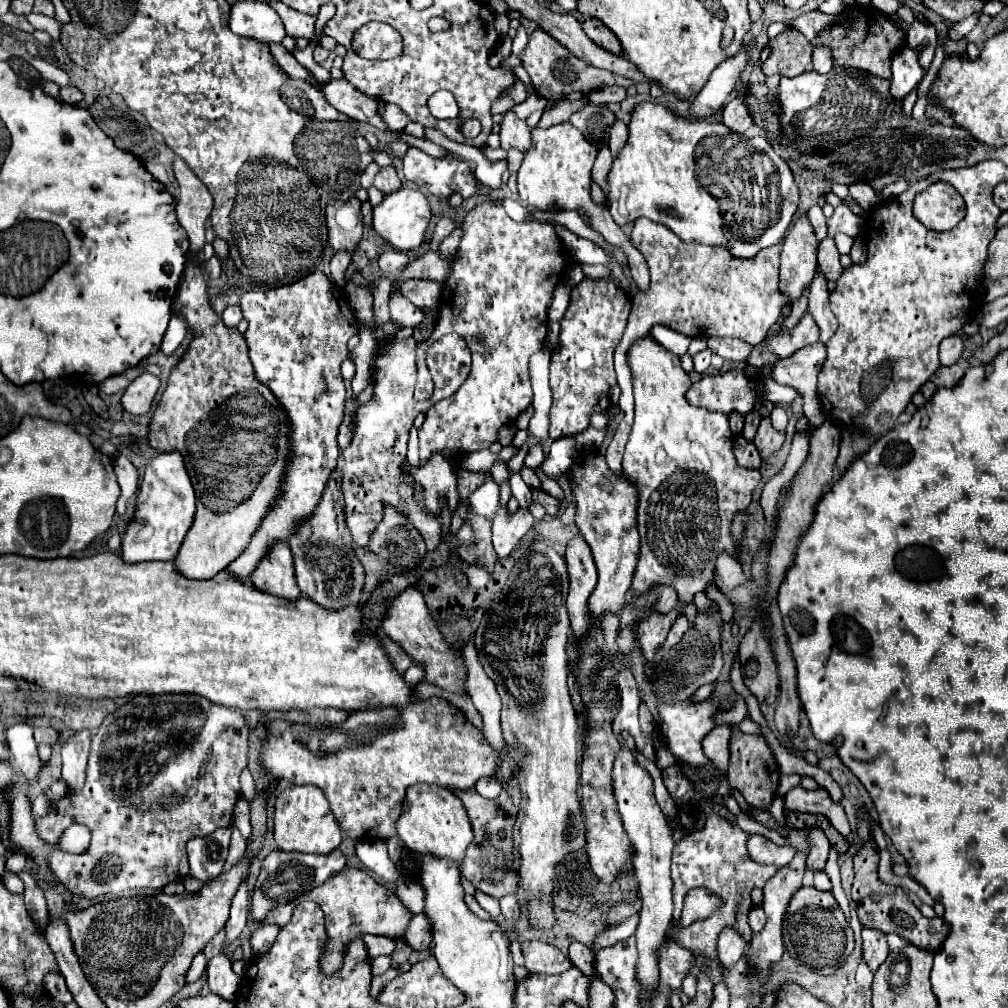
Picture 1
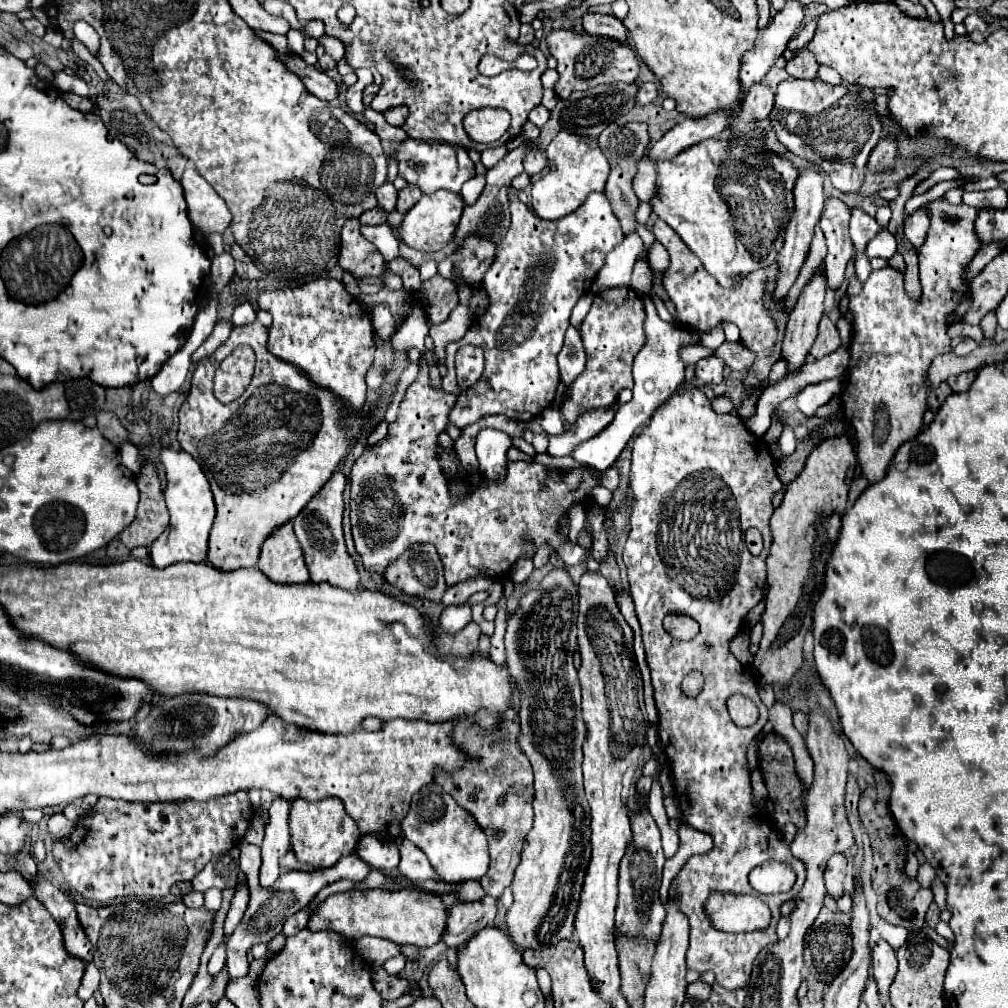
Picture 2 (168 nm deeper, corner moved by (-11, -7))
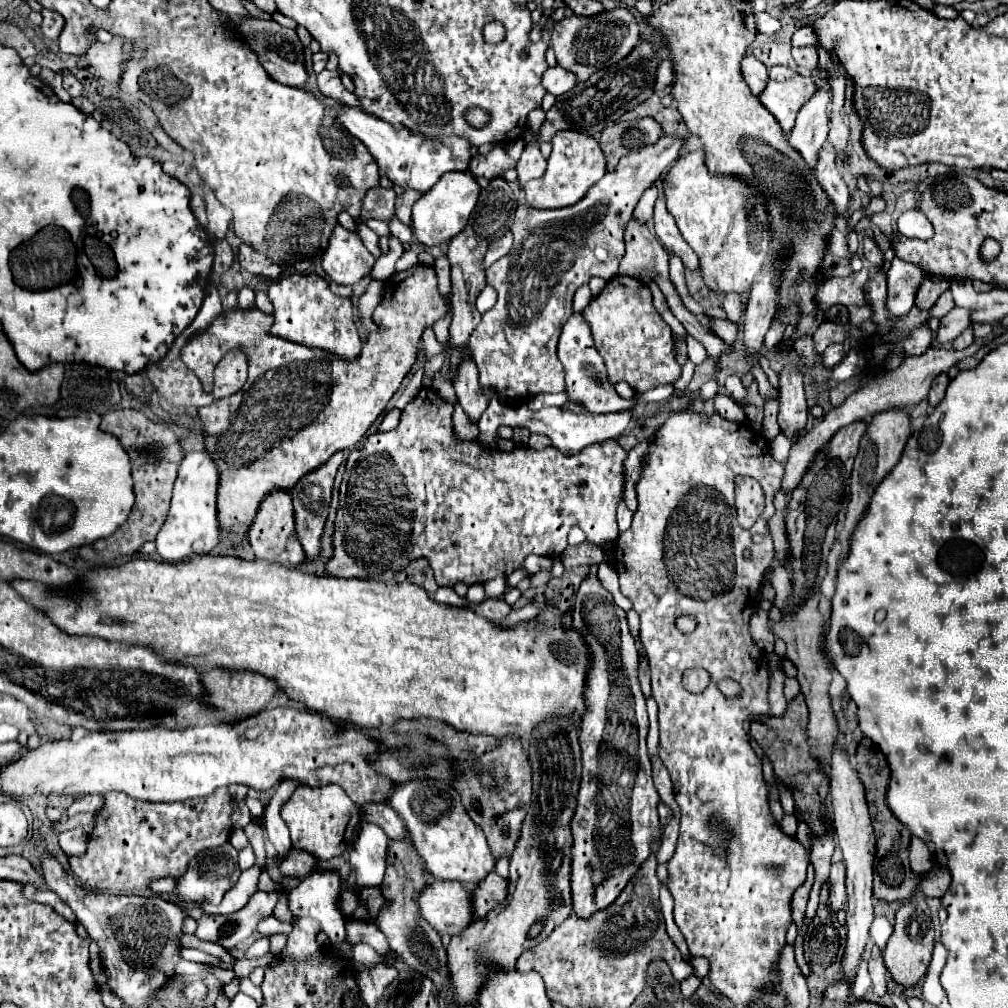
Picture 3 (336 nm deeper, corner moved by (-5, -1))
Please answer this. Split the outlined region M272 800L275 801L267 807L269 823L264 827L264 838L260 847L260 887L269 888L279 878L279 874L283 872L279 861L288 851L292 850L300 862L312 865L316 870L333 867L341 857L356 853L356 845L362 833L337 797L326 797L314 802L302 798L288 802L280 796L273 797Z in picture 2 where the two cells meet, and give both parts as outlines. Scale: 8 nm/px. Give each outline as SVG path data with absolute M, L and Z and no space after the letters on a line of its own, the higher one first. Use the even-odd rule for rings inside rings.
M273 797L273 805L268 805L269 823L264 827L264 838L261 844L262 865L260 866L260 887L269 888L283 872L280 858L292 850L289 830L289 815L292 802L284 797Z
M334 796L314 802L302 798L293 800L288 822L292 852L300 862L312 865L316 870L333 867L333 865L339 862L341 857L356 853L356 845L362 837L358 825L355 824L355 820L352 820L348 816L347 811L345 811L343 802Z

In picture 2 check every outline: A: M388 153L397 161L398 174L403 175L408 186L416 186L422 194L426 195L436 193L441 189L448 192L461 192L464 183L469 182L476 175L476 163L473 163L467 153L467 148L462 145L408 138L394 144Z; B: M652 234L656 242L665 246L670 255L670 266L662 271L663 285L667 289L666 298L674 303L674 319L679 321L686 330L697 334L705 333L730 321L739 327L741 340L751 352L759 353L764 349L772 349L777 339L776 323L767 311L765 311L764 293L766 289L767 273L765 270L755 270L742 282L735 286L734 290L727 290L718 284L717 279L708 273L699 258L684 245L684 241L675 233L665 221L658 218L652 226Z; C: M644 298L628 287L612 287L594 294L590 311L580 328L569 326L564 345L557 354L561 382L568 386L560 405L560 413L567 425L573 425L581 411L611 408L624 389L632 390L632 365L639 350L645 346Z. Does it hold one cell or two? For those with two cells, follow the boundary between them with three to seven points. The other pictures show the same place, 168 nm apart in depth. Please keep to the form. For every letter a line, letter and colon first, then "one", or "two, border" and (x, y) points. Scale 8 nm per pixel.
A: one
B: one
C: two, border (580, 328), (579, 336), (585, 350), (586, 362), (584, 369), (570, 383), (570, 386)

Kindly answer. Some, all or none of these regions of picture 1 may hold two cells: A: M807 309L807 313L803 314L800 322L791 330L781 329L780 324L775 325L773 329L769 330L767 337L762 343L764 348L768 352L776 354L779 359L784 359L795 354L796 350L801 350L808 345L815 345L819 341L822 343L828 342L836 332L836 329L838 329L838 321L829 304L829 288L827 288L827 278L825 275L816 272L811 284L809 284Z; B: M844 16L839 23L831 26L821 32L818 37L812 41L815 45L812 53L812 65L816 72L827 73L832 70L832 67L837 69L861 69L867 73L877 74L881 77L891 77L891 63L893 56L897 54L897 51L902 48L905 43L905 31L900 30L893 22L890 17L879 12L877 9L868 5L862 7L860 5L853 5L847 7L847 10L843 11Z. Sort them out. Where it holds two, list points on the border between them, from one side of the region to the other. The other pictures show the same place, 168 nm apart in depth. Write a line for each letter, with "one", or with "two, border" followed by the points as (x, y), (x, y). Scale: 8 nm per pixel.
A: two, border (806, 313), (818, 327), (819, 340)
B: two, border (815, 45), (826, 44), (829, 47), (833, 56), (834, 66)

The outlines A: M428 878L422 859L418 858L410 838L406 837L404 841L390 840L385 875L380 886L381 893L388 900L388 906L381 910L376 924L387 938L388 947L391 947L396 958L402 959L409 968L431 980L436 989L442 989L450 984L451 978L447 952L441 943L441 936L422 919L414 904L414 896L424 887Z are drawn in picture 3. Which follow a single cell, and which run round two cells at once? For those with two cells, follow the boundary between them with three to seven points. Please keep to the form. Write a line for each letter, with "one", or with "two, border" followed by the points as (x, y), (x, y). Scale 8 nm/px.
A: one

